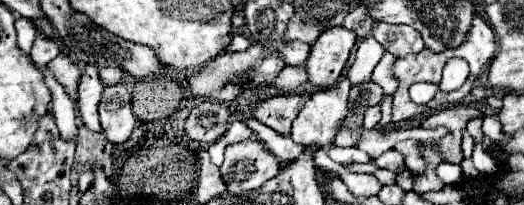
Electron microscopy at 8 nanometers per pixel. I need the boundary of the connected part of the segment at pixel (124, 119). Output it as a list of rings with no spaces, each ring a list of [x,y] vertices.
[[[113,84],[103,90],[99,118],[109,142],[121,144],[127,136],[131,136],[135,128],[135,114],[131,110],[131,94],[123,84]]]

